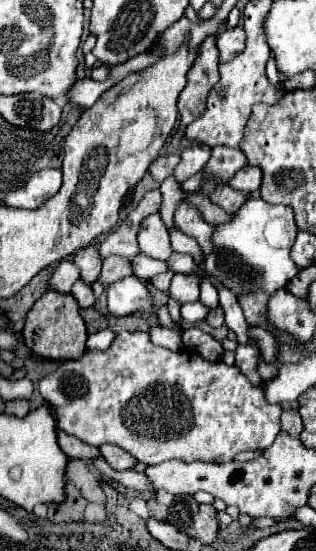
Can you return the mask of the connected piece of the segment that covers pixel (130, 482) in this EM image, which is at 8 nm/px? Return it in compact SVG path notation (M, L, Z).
M98 457L92 459L92 463L94 463L94 467L100 471L102 477L106 477L106 479L110 479L110 481L114 481L114 483L126 487L126 489L132 489L132 491L150 491L144 473L136 473L136 471L132 471L132 469L128 469L128 471L114 471L114 469L106 467L104 461L100 461Z

